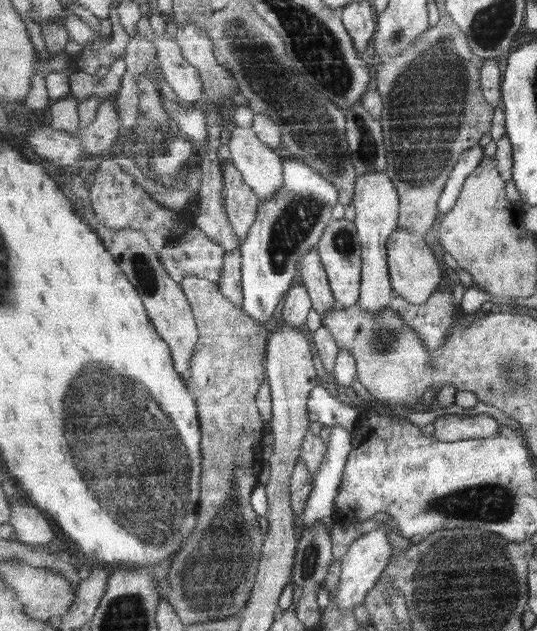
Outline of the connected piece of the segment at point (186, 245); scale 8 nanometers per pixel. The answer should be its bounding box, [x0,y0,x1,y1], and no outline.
[159,226,225,283]

